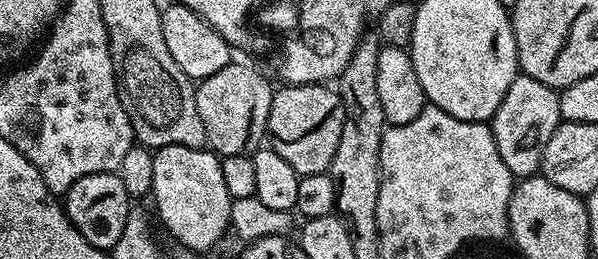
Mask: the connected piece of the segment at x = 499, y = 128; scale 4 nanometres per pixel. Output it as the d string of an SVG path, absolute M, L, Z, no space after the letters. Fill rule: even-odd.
M520 73L513 85L509 85L505 101L497 105L497 113L489 120L493 141L497 141L497 153L501 153L501 161L505 161L505 169L509 169L512 177L530 179L542 168L545 145L549 145L549 137L553 137L560 122L559 91Z

